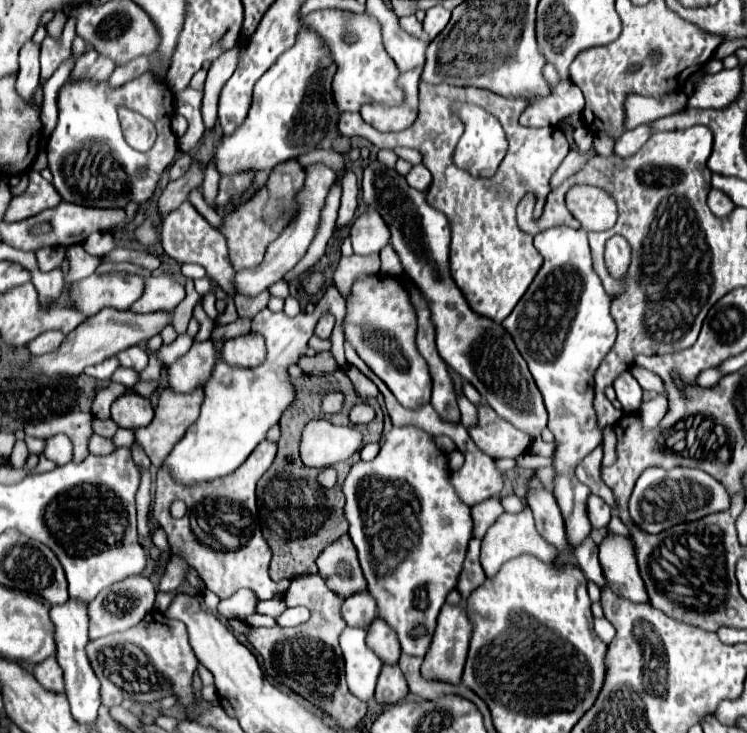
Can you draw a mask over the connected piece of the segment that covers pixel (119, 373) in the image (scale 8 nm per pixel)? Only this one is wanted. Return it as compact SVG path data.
M117 367L117 371L113 373L111 381L121 383L121 385L125 385L125 387L133 387L133 385L139 381L139 377L137 377L137 373L135 373L133 369L127 369L127 367Z

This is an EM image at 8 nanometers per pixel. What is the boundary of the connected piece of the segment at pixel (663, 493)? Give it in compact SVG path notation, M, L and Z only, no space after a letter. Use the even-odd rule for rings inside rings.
M651 467L643 471L643 475L637 479L637 485L633 489L629 511L635 525L647 533L661 533L663 529L669 529L677 523L685 521L697 521L705 515L727 511L731 503L729 491L721 481L711 477L709 473L701 469L657 469Z

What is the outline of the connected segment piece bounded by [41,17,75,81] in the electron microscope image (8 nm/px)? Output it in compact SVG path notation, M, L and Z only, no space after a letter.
M69 17L61 41L43 41L41 43L41 81L47 81L57 67L71 59L71 43L75 39L75 19Z

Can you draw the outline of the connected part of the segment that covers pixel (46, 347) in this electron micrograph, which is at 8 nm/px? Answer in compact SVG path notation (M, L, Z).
M47 331L47 333L41 333L39 337L35 337L27 349L31 355L45 355L45 353L53 353L61 341L65 339L65 335L61 331Z

